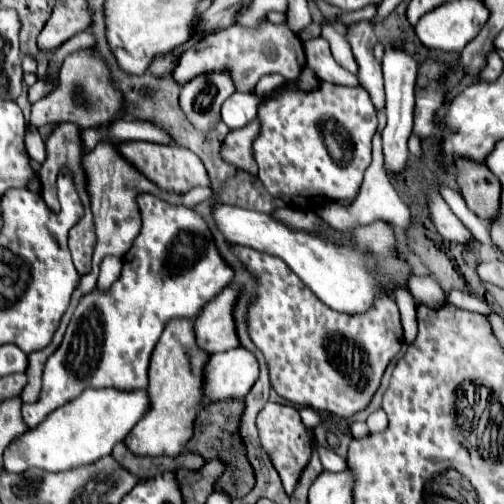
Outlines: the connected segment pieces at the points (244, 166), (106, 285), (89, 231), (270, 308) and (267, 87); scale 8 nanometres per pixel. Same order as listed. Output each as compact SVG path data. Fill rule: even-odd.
M256 118L254 124L246 125L244 128L230 130L224 144L222 144L222 156L230 164L234 164L240 170L246 170L250 174L258 172L252 144L260 134L260 122Z
M107 256L100 264L97 286L101 291L107 291L119 278L123 261L115 256Z
M88 200L82 202L82 204L84 204L86 214L70 230L68 246L70 246L72 260L74 260L74 266L76 266L78 274L88 274L90 272L90 264L92 264L92 252L94 252L94 244L96 244L96 234L94 234L90 204L88 204Z
M232 246L232 252L250 268L252 274L256 274L260 284L258 296L248 312L248 330L254 344L266 356L266 362L270 368L270 382L276 394L292 404L332 412L342 418L352 418L356 412L364 410L370 404L372 396L376 394L388 362L400 352L400 346L404 340L396 302L390 296L380 296L372 312L366 312L362 316L332 312L328 310L326 304L320 304L320 300L316 300L316 296L312 296L308 288L304 288L300 278L294 272L290 272L290 268L280 258L260 254L244 246ZM334 356L352 356L352 380L348 380L340 370L334 368L332 364Z
M280 74L264 76L264 78L258 82L258 86L256 86L256 94L260 94L260 96L266 96L268 92L272 92L272 90L280 88L284 82L286 82L286 80L284 80Z

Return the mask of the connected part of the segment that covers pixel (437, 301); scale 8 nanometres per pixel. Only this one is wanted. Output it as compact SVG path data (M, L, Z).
M412 276L412 280L408 282L408 288L410 288L410 294L426 304L426 306L440 306L444 304L446 296L444 296L444 290L440 288L440 284L434 280L434 278L424 278L424 276Z

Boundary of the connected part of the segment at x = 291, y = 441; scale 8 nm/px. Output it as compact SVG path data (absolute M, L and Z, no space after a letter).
M268 402L262 408L262 412L258 414L256 426L258 426L258 434L260 434L260 440L262 440L262 446L266 448L272 464L276 466L276 470L278 470L278 474L282 478L286 494L292 496L292 492L294 492L294 488L296 488L296 484L300 480L302 470L310 462L310 456L312 456L312 436L314 434L302 424L298 410L294 406L290 406L290 404Z

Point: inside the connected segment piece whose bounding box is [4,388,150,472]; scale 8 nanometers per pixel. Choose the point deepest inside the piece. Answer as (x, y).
(82, 431)

